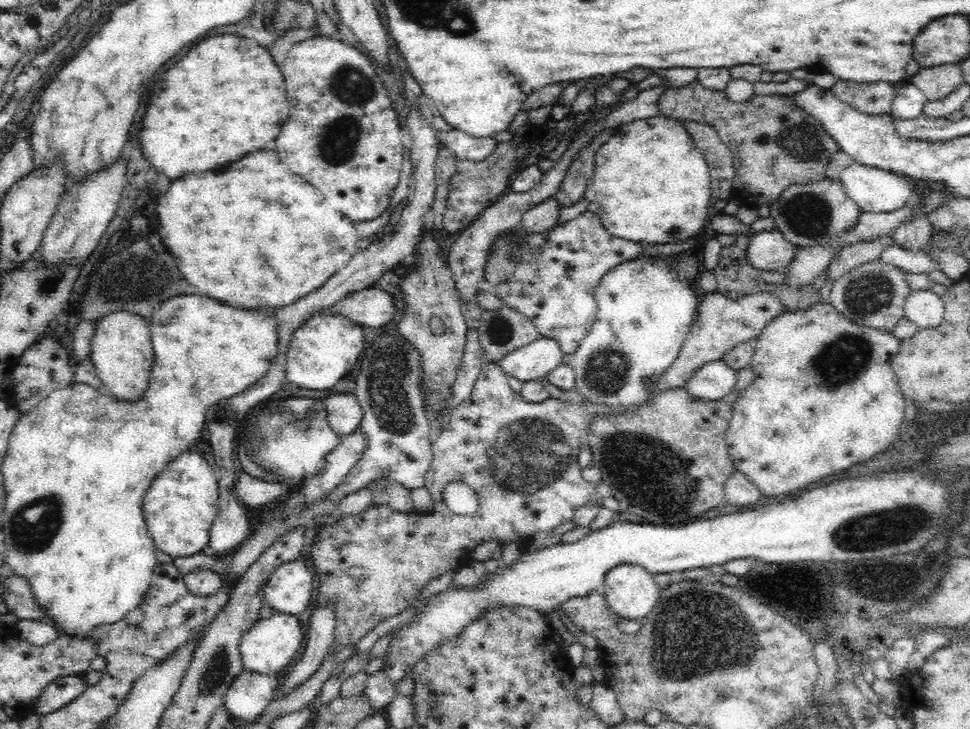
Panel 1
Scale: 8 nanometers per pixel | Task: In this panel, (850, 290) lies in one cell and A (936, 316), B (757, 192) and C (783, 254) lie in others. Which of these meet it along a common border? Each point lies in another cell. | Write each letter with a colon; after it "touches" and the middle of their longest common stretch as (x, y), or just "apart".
A: touches (904, 302)
B: apart
C: apart

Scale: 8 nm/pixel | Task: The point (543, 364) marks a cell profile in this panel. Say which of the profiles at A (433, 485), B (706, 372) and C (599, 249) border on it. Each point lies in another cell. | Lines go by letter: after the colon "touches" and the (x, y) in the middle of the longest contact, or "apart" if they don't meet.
A: touches (501, 369)
B: apart
C: touches (555, 342)

